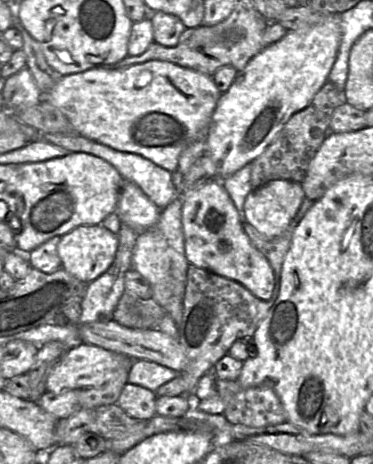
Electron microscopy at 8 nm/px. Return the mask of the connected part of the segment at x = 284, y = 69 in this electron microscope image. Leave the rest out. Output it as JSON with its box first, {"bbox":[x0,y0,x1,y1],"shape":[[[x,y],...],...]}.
{"bbox":[205,17,341,182],"shape":[[[328,17],[322,24],[289,31],[238,72],[228,90],[221,94],[205,137],[205,154],[215,164],[221,182],[260,156],[292,115],[311,103],[328,81],[341,37],[340,17]]]}

